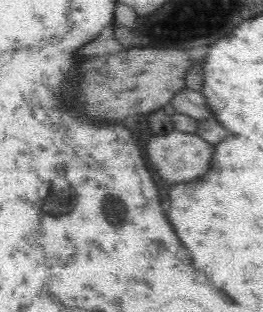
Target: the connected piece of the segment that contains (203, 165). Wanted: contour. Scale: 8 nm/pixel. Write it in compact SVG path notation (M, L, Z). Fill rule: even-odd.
M176 130L168 135L153 137L145 145L145 155L153 171L156 171L159 177L163 177L161 181L179 183L179 181L195 179L209 169L209 161L211 161L211 155L213 155L213 145L205 143L203 138L199 139L196 133Z

